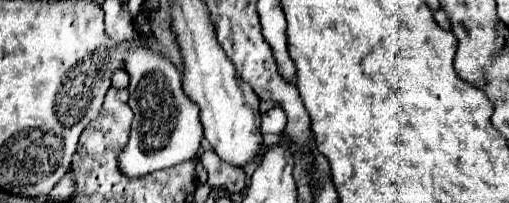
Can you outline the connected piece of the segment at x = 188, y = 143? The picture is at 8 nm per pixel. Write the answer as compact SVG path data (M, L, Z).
M144 46L126 52L124 70L130 76L128 104L134 112L134 120L130 140L118 156L120 172L128 178L138 178L156 170L172 168L178 162L194 160L202 140L202 124L198 106L192 104L182 92L180 70L166 56Z

